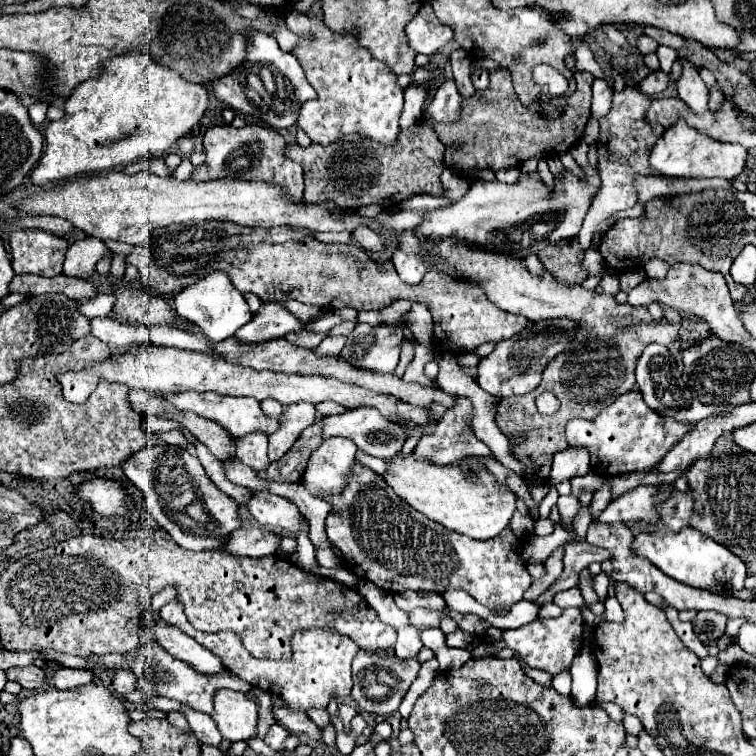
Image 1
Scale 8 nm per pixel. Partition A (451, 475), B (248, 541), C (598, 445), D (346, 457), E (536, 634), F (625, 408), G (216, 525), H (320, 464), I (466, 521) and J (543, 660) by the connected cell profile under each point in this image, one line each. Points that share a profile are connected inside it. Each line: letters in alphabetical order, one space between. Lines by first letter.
A I
B
C F
D H
E J
G

